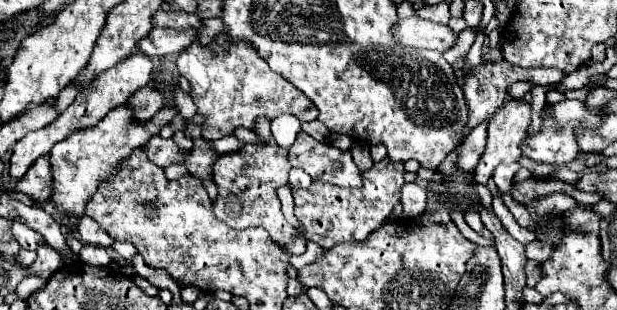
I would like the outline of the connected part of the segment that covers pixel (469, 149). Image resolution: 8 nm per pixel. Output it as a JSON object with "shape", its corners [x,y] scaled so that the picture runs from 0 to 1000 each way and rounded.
{"shape":[[[791,390],[778,397],[749,461],[746,474],[746,500],[742,500],[742,532],[749,532],[749,545],[768,552],[768,539],[775,532],[778,500],[784,494],[784,468],[788,468],[788,442],[791,442]]]}

